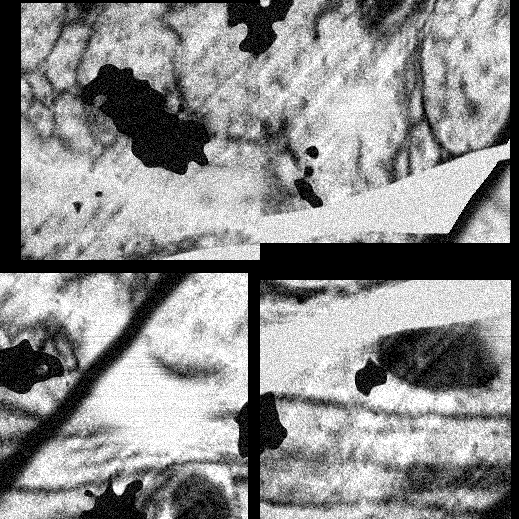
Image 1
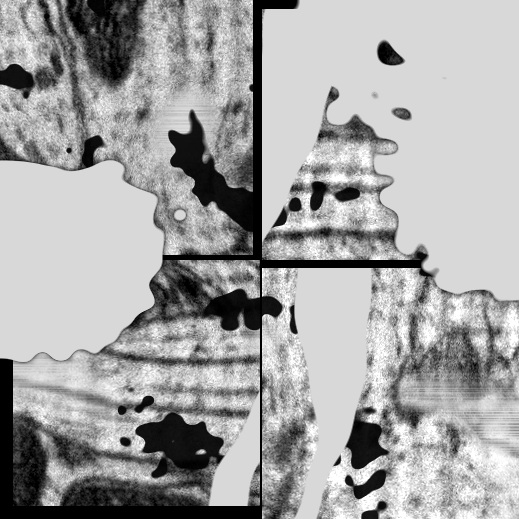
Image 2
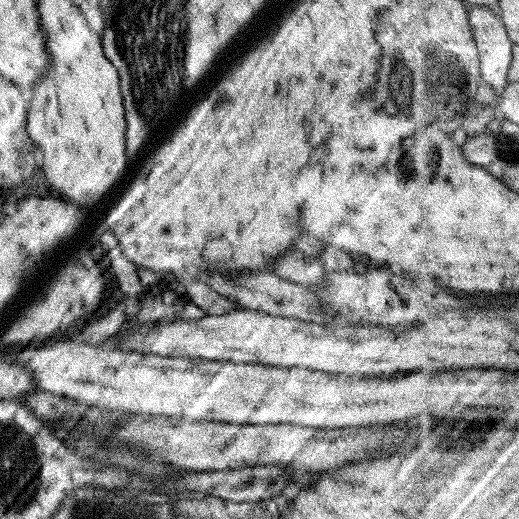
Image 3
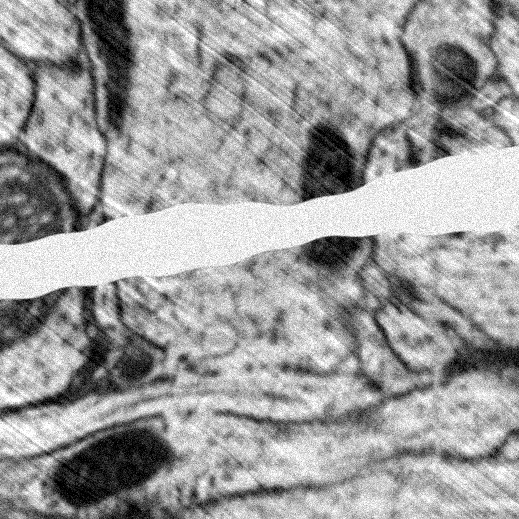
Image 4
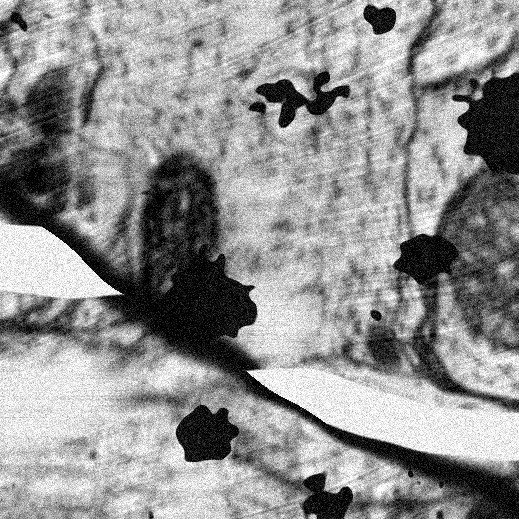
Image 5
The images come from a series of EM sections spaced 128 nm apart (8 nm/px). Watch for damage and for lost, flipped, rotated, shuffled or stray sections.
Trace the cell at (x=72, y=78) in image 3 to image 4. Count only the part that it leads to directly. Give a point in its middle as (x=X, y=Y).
(x=62, y=129)

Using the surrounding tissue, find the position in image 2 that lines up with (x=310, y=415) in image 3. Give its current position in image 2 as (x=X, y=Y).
(x=350, y=178)

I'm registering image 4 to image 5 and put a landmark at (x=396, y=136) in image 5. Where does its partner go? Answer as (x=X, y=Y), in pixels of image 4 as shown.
(x=114, y=122)

